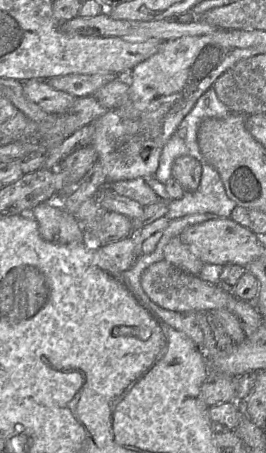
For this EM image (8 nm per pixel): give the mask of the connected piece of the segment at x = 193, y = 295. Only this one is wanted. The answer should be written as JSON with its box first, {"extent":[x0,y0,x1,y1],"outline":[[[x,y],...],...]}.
{"extent":[141,260,236,312],"outline":[[[161,260],[149,266],[142,274],[141,284],[143,290],[159,307],[175,312],[195,312],[227,309],[232,312],[232,302],[236,301],[234,295],[225,292],[218,285],[210,284],[183,272],[171,263]]]}

